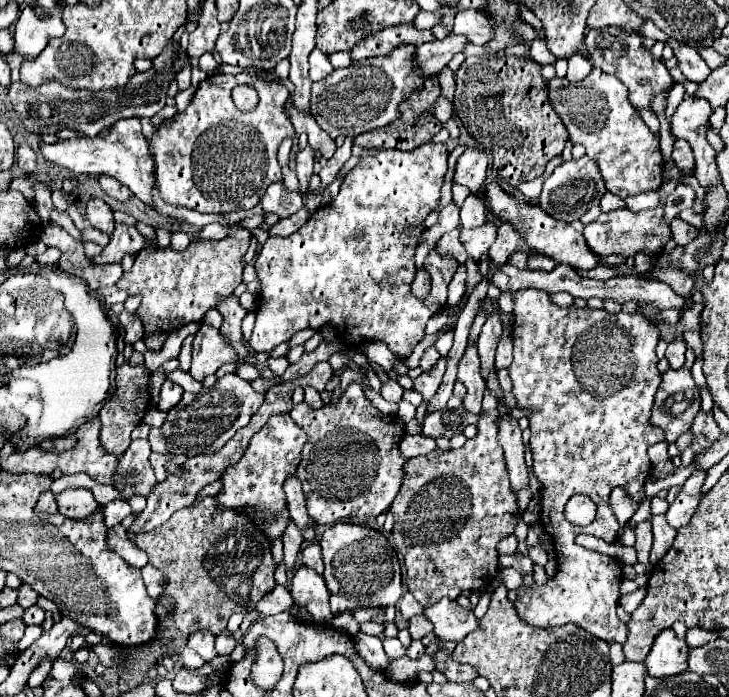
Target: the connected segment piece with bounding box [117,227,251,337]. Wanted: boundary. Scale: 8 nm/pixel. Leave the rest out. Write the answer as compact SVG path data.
M231 227L227 239L195 239L185 251L143 247L135 257L135 267L123 273L117 287L129 291L129 295L141 293L143 301L137 315L143 319L145 337L157 331L171 333L189 321L201 321L205 313L215 307L219 295L233 293L233 289L243 281L243 255L249 249L249 239L251 233L247 229Z

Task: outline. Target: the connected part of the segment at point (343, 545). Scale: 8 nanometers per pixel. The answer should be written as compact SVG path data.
M335 523L325 529L319 543L325 561L323 577L331 591L333 613L355 611L363 607L387 607L399 601L401 571L397 553L379 531L353 523Z

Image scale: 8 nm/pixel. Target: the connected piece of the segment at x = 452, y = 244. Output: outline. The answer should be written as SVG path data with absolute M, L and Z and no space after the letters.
M455 229L455 231L447 233L447 235L443 235L443 237L439 239L439 243L437 243L437 253L439 253L439 255L449 255L449 257L457 259L459 265L463 265L465 259L467 259L467 253L465 253L463 245L459 243L459 231L461 231L461 229Z

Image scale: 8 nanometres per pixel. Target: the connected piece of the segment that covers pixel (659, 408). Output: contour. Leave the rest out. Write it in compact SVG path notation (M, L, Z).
M669 369L663 373L663 381L661 387L655 395L655 405L653 405L653 415L651 415L651 423L661 427L665 431L665 439L667 443L677 441L679 435L683 435L685 431L689 431L695 415L701 409L701 399L699 399L699 389L691 377L689 369Z

